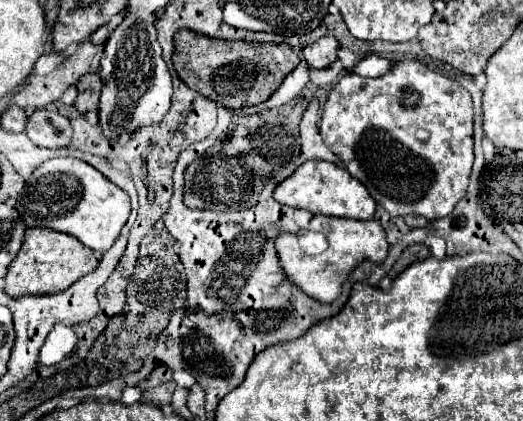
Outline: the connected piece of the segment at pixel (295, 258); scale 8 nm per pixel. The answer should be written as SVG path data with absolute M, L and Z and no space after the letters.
M315 215L307 229L301 229L295 235L287 233L277 237L277 251L285 273L299 285L299 289L305 289L305 293L325 303L337 299L337 295L341 293L341 283L347 279L349 271L359 261L363 259L369 259L373 263L385 261L387 249L389 243L385 237L385 229L375 219L357 221Z

